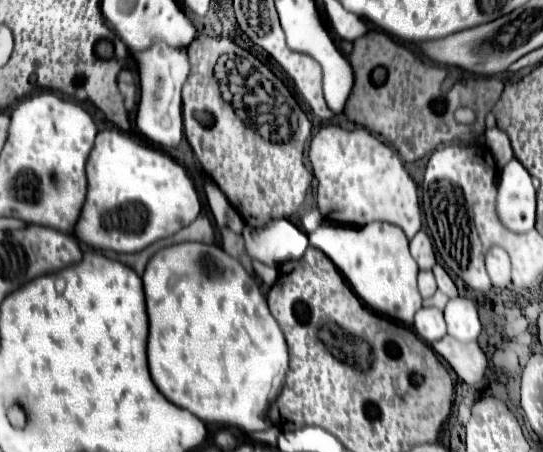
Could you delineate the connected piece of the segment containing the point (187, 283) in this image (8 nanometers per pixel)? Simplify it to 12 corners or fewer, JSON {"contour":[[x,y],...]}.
{"contour":[[217,244],[149,260],[149,372],[203,422],[269,430],[289,348]]}

